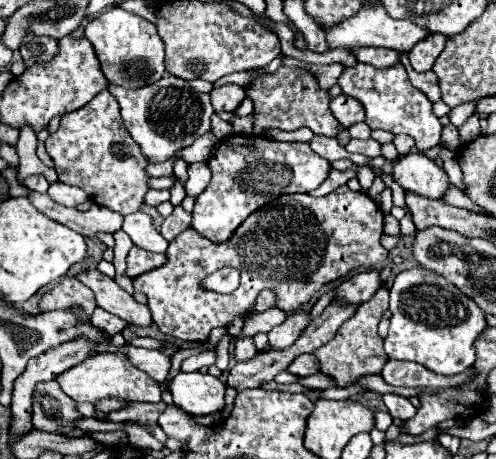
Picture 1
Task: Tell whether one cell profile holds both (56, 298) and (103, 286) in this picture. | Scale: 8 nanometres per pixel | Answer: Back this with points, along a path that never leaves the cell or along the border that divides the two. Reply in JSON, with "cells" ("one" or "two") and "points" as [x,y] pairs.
{"cells":"two","points":[[77,279],[80,280],[82,284],[88,286],[88,288],[90,288],[92,292],[94,292],[97,307]]}

